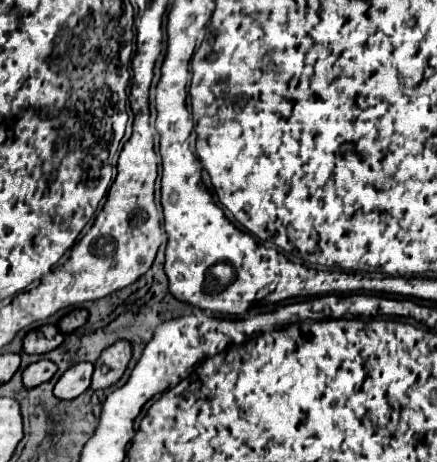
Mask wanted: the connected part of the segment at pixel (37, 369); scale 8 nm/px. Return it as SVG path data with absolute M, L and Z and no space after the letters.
M38 360L34 364L30 364L24 374L22 374L22 382L26 388L34 388L42 382L48 382L56 372L56 364L50 360Z

